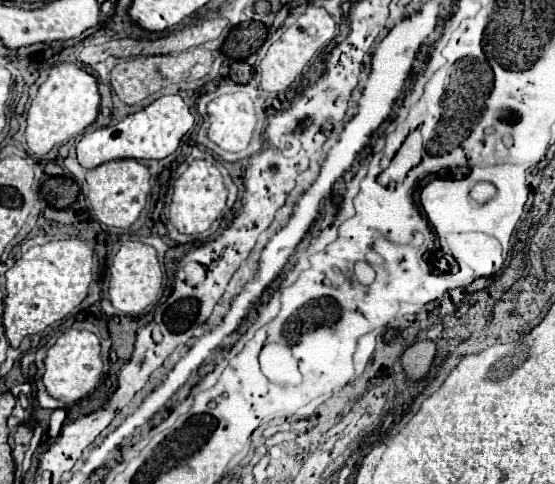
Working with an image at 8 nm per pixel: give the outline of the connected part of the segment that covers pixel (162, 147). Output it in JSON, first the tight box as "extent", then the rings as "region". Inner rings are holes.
{"extent":[76,95,194,169],"region":[[[162,95],[146,109],[128,115],[120,123],[84,135],[76,143],[76,155],[80,165],[86,169],[94,169],[112,159],[164,159],[178,149],[182,137],[192,129],[192,125],[194,115],[184,99],[180,95]]]}

